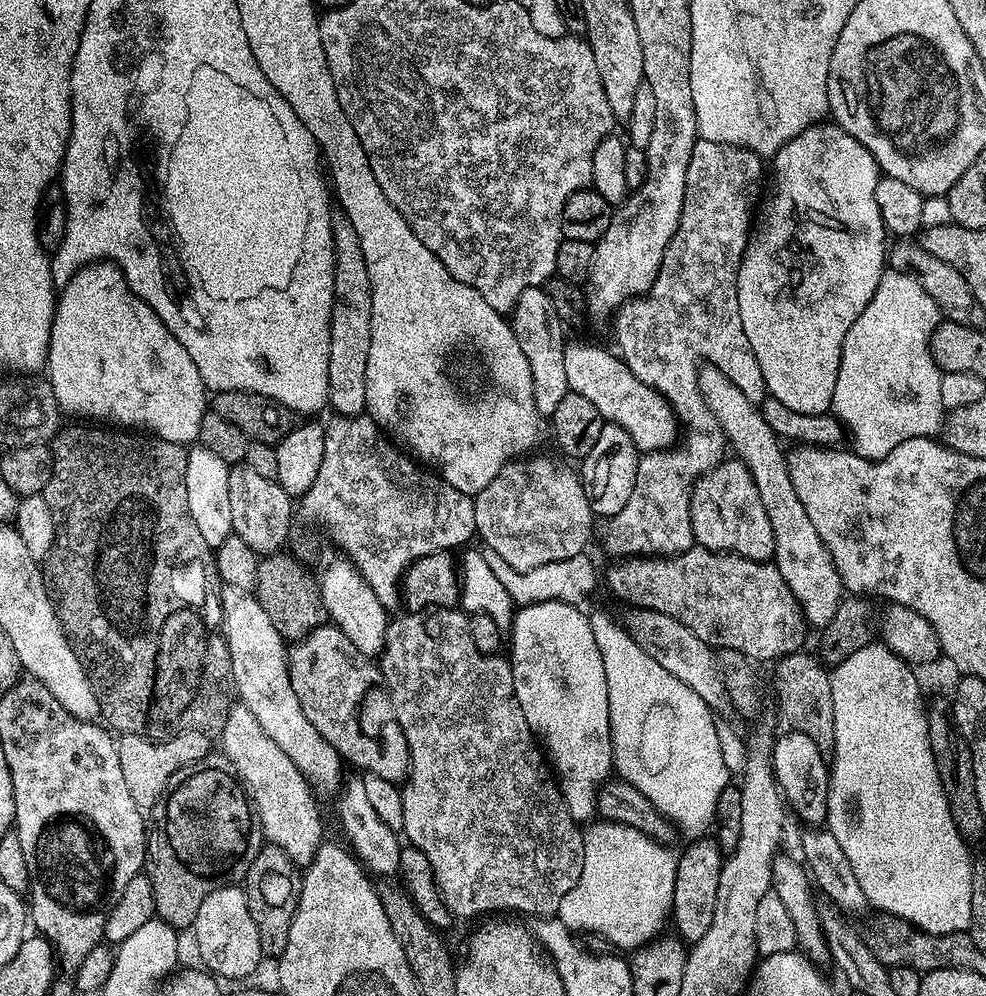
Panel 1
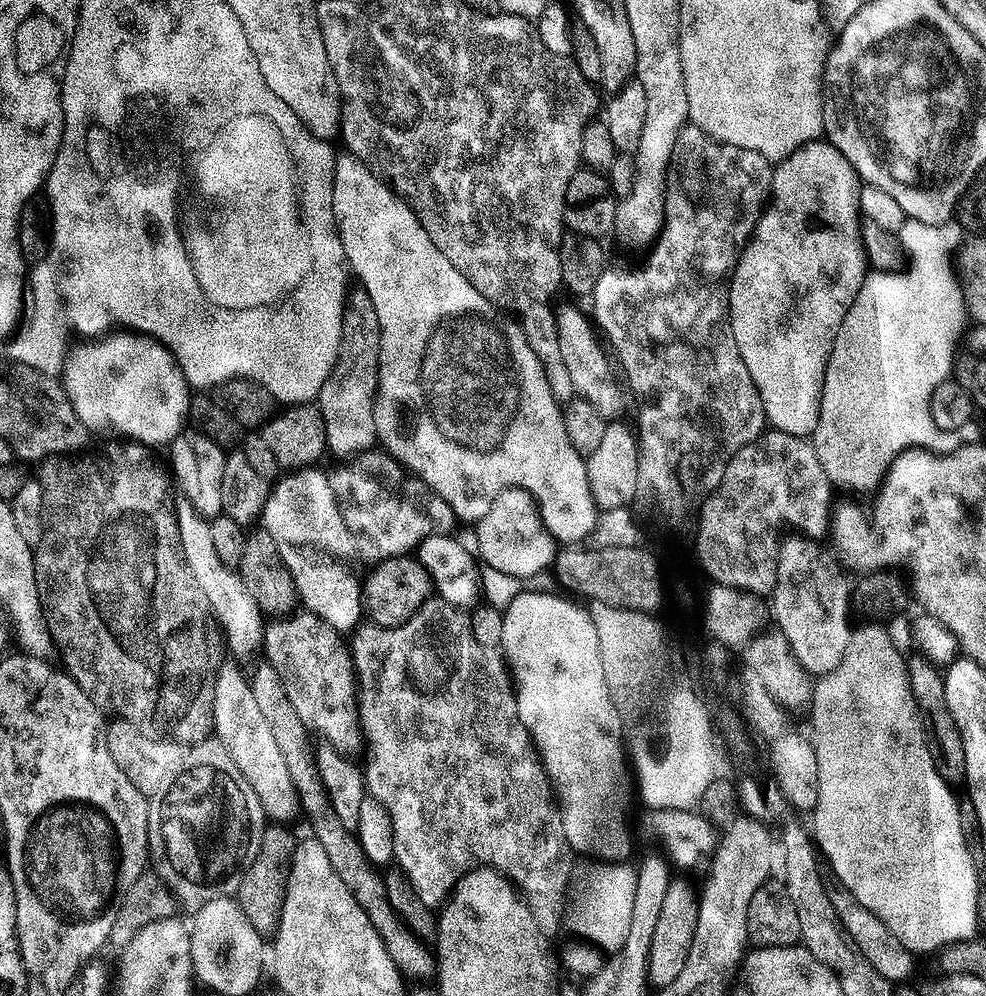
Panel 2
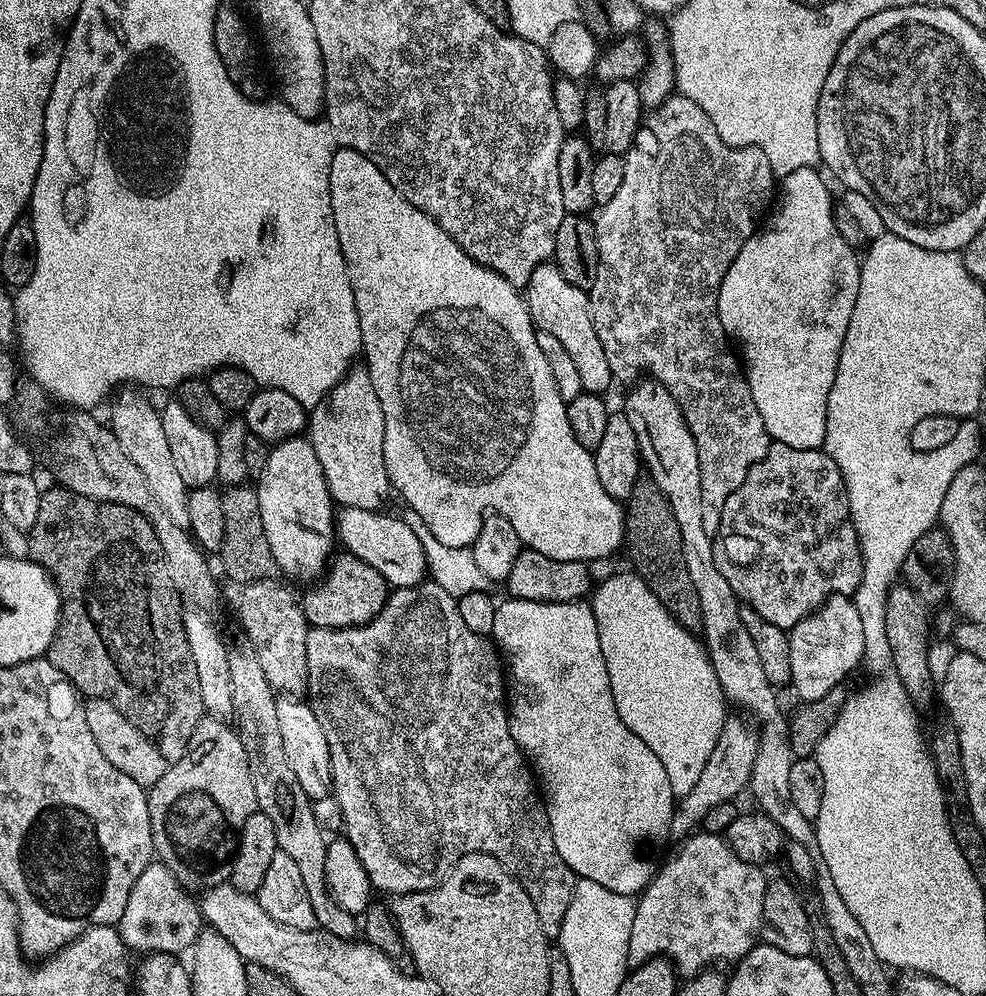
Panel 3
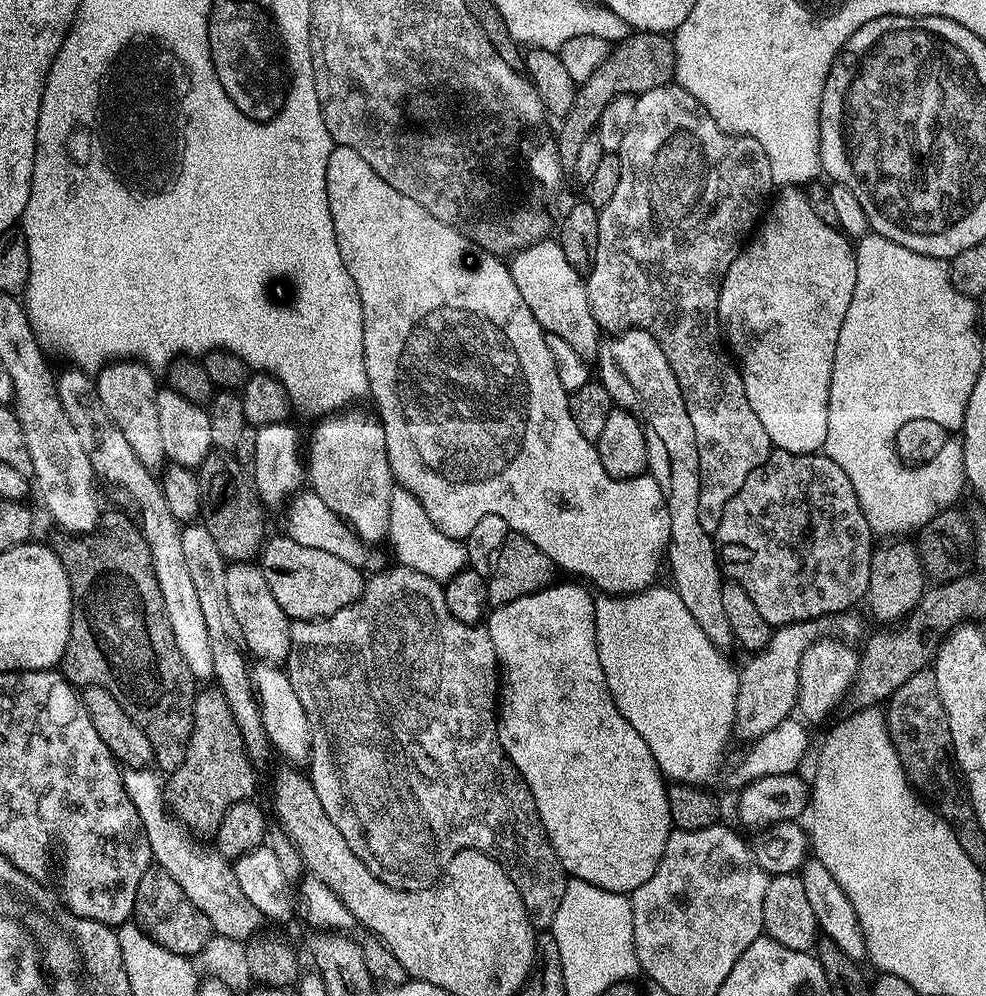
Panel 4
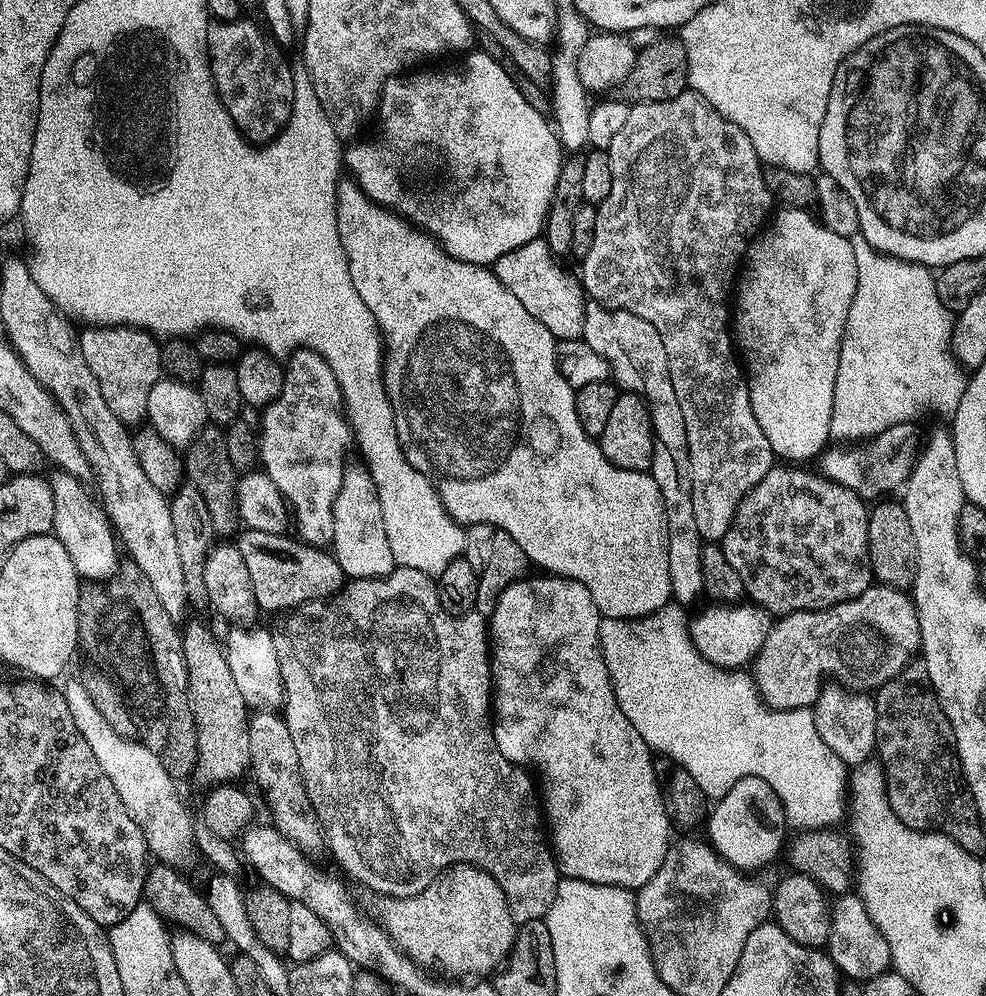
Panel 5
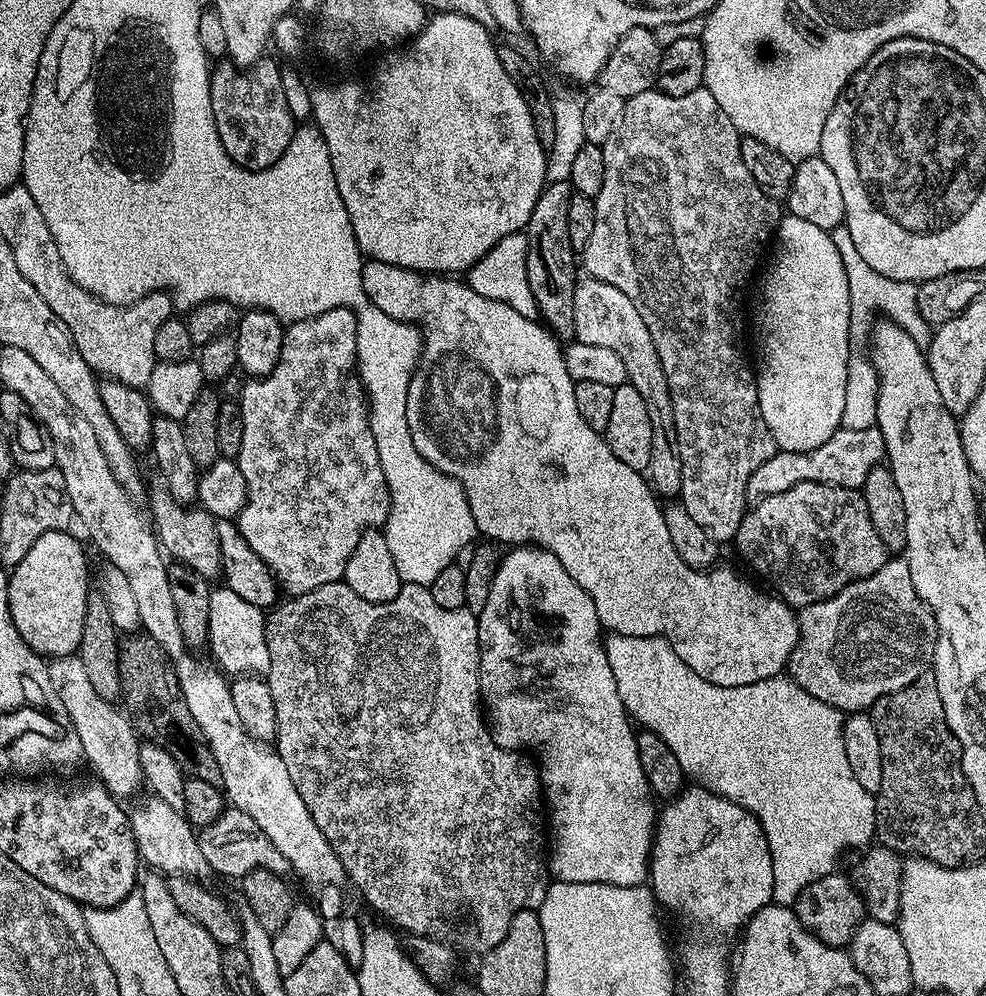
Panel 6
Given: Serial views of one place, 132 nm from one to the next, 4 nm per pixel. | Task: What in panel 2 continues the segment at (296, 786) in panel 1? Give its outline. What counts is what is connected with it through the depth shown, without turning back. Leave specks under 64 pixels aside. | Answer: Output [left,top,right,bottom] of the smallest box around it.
[212,659,298,822]

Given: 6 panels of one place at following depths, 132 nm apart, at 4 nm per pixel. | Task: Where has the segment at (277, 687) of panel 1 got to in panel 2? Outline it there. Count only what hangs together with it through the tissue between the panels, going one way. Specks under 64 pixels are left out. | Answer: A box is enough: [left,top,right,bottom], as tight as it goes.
[174,498,262,650]

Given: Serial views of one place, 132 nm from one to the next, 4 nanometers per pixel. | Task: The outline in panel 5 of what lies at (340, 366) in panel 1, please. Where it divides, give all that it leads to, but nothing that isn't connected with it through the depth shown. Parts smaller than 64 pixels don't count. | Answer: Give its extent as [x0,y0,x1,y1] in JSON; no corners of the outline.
[330,470,398,580]

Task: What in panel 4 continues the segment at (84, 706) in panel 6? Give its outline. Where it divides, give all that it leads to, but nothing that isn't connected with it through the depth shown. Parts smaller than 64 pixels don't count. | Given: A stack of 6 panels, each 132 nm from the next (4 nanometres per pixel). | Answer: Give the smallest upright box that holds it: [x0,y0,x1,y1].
[123,767,262,942]

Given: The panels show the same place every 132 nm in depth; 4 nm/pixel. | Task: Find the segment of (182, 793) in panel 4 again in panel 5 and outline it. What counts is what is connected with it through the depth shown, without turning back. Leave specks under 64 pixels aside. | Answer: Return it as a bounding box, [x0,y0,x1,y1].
[180,620,250,786]

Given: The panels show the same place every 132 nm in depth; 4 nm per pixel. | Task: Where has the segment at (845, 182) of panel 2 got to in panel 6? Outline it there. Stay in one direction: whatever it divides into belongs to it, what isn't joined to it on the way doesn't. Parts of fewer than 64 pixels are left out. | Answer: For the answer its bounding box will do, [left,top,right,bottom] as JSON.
[756,214,852,452]

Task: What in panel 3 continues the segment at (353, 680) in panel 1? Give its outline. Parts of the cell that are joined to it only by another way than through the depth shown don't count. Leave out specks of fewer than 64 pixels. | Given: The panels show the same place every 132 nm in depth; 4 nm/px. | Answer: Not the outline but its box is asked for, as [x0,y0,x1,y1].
[239,579,310,694]

